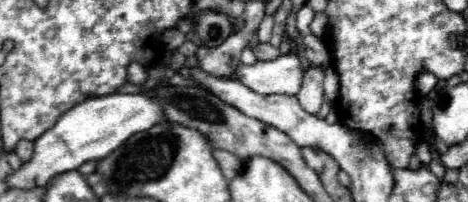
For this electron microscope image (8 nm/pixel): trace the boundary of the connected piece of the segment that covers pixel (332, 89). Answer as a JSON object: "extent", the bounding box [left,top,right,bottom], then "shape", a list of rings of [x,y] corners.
{"extent":[324,67,339,102],"shape":[[[328,67],[325,71],[324,79],[325,99],[329,102],[335,102],[339,96],[339,79],[333,67]]]}

